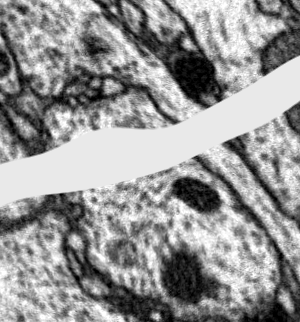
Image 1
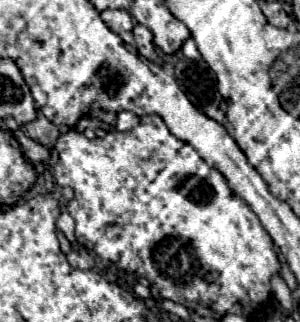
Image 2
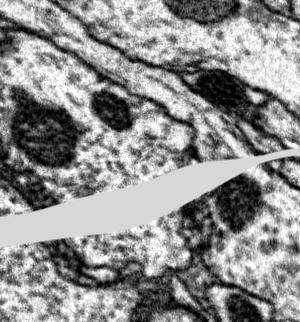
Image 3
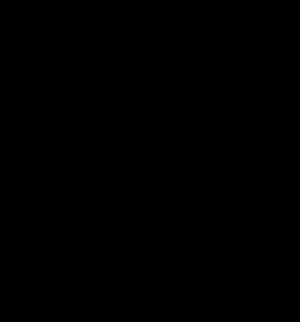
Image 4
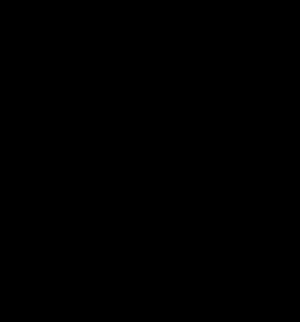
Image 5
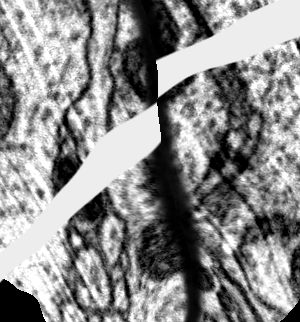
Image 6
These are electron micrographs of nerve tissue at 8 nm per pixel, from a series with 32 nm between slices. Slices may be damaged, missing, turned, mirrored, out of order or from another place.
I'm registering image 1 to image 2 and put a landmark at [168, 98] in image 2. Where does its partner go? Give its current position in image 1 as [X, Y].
[158, 78]

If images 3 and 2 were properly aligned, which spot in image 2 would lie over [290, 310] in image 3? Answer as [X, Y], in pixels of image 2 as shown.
[2, 45]

